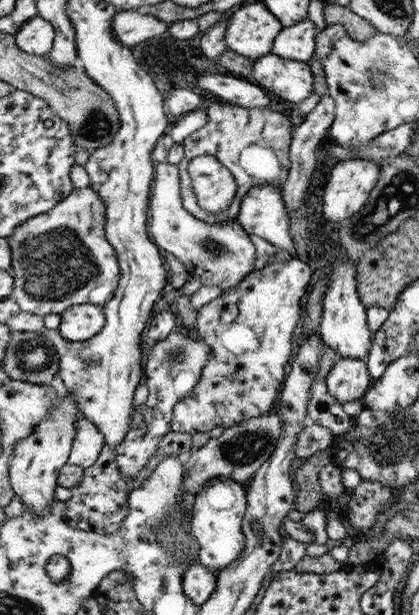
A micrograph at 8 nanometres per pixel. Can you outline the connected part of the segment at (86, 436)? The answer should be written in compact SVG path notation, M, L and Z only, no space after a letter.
M83 417L78 421L78 437L74 445L69 463L86 469L96 463L102 449L105 448L105 435L102 435L101 430L93 421L88 421Z

